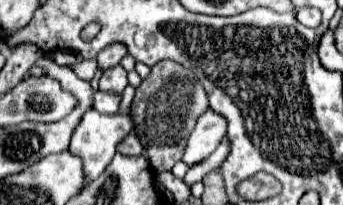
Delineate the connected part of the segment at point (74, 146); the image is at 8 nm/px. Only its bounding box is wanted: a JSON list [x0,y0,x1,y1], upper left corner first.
[68,109,132,187]

